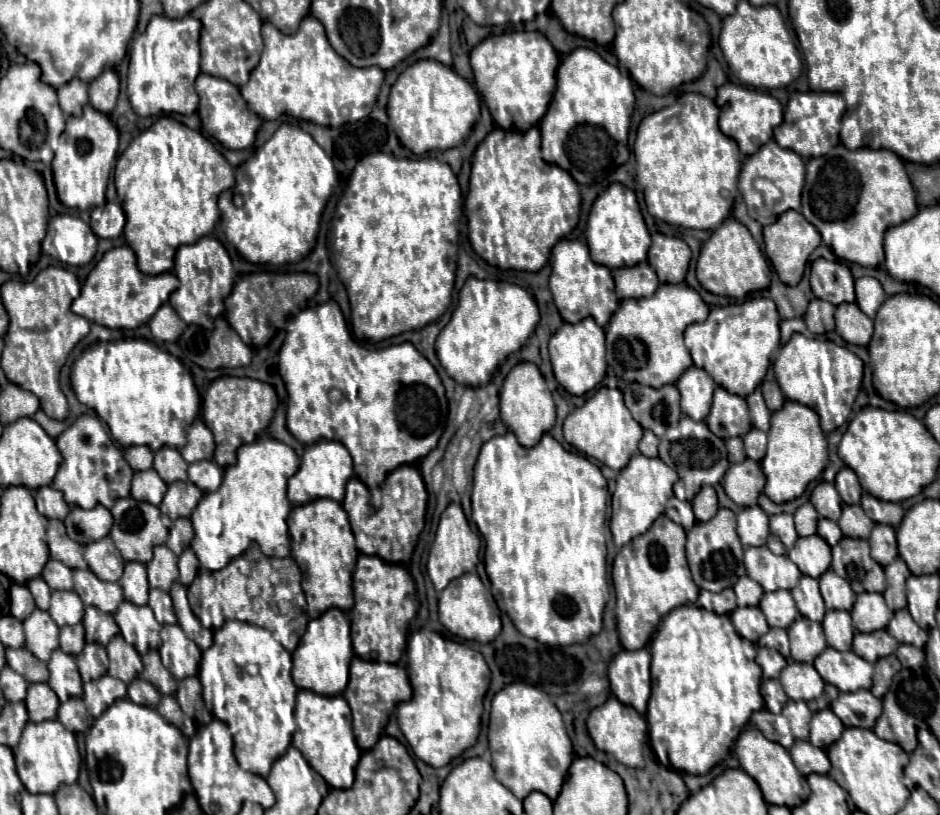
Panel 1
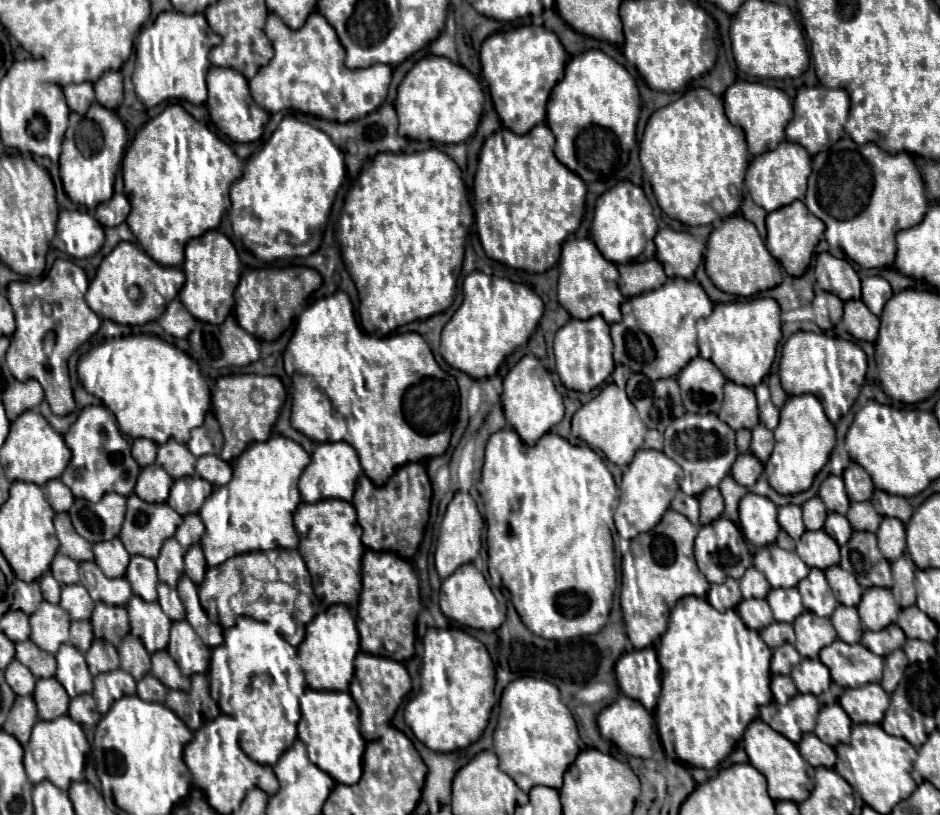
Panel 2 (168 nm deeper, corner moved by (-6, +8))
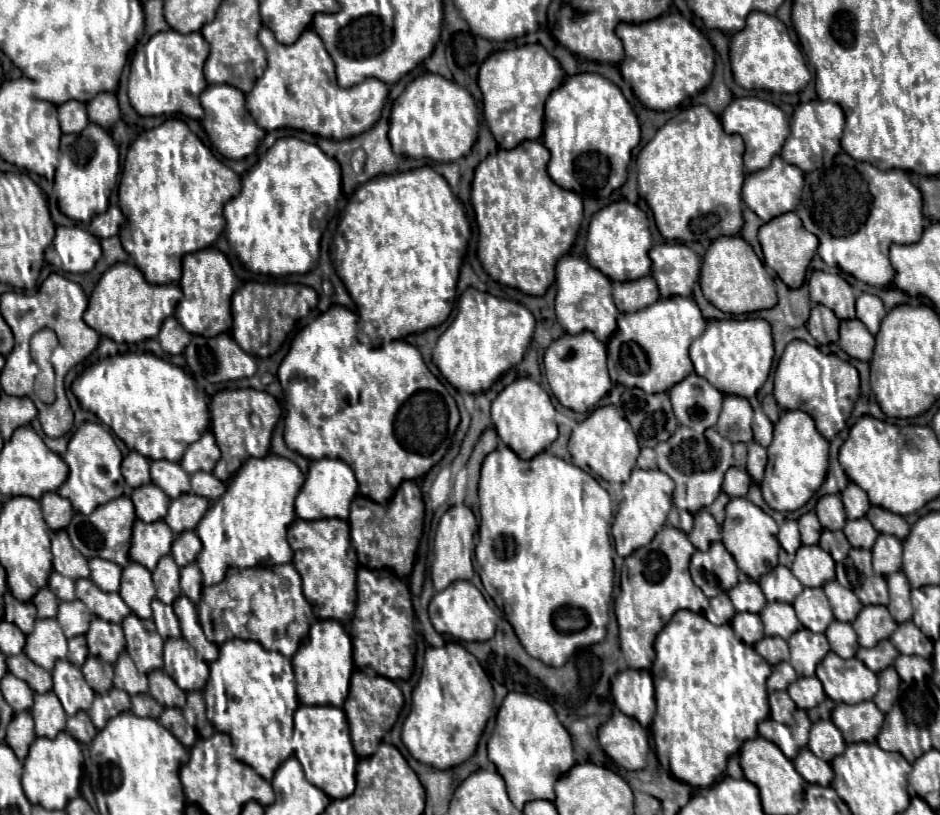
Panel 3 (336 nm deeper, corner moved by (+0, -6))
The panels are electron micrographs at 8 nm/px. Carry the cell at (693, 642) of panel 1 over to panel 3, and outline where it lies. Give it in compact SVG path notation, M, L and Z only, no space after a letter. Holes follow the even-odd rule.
M679 610L675 614L675 618L671 618L671 622L657 634L655 638L655 662L651 668L653 674L653 682L655 682L655 701L656 712L652 721L652 733L656 745L656 752L661 766L669 771L677 780L689 784L689 786L711 786L715 782L717 776L721 776L727 768L727 760L729 756L737 754L739 748L743 746L745 740L757 738L757 724L763 722L765 718L769 718L769 700L767 700L767 688L765 688L765 680L771 676L771 666L767 664L767 660L759 654L755 654L754 646L743 644L741 640L737 640L735 632L730 624L716 626L711 624L703 614L693 614L689 610Z

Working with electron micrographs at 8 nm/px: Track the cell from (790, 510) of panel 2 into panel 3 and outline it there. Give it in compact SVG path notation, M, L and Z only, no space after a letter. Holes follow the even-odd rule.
M785 520L785 522L781 524L779 542L781 542L781 546L783 546L789 554L795 554L795 552L797 552L797 548L801 546L801 538L799 538L799 528L797 528L797 522L795 522L795 520Z

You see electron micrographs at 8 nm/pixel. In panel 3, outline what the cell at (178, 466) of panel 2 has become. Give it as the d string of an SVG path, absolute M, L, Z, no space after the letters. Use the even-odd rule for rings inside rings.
M169 460L151 462L151 482L159 486L169 498L179 498L189 492L189 474L177 464Z

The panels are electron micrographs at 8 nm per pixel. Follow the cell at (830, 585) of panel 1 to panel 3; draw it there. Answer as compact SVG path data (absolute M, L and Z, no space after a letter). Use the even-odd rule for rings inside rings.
M835 580L827 582L823 586L823 590L825 590L825 594L827 594L829 602L831 602L831 608L833 608L833 614L835 614L837 620L853 622L857 618L863 604L859 602L859 598L851 590L839 586L839 582L835 582Z

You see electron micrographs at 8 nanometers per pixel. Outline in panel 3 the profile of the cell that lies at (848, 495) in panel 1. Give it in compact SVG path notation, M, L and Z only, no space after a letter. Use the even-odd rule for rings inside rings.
M849 482L847 490L841 492L841 500L845 504L847 518L863 518L867 514L867 510L871 508L867 494L859 486L855 486L853 482Z

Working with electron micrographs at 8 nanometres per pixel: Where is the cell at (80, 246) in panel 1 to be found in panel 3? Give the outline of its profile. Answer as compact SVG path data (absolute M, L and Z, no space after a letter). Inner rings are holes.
M57 226L55 240L45 253L48 263L71 274L89 272L101 258L99 238L78 226Z

